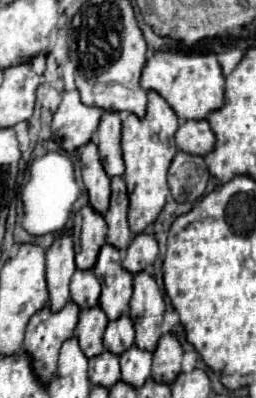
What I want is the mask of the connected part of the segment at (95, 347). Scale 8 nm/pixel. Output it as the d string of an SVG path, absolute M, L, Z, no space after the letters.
M99 306L81 312L81 318L79 318L79 324L75 330L75 338L77 338L79 348L83 350L83 354L87 358L99 356L105 352L103 332L105 332L107 324L109 324L109 320Z

